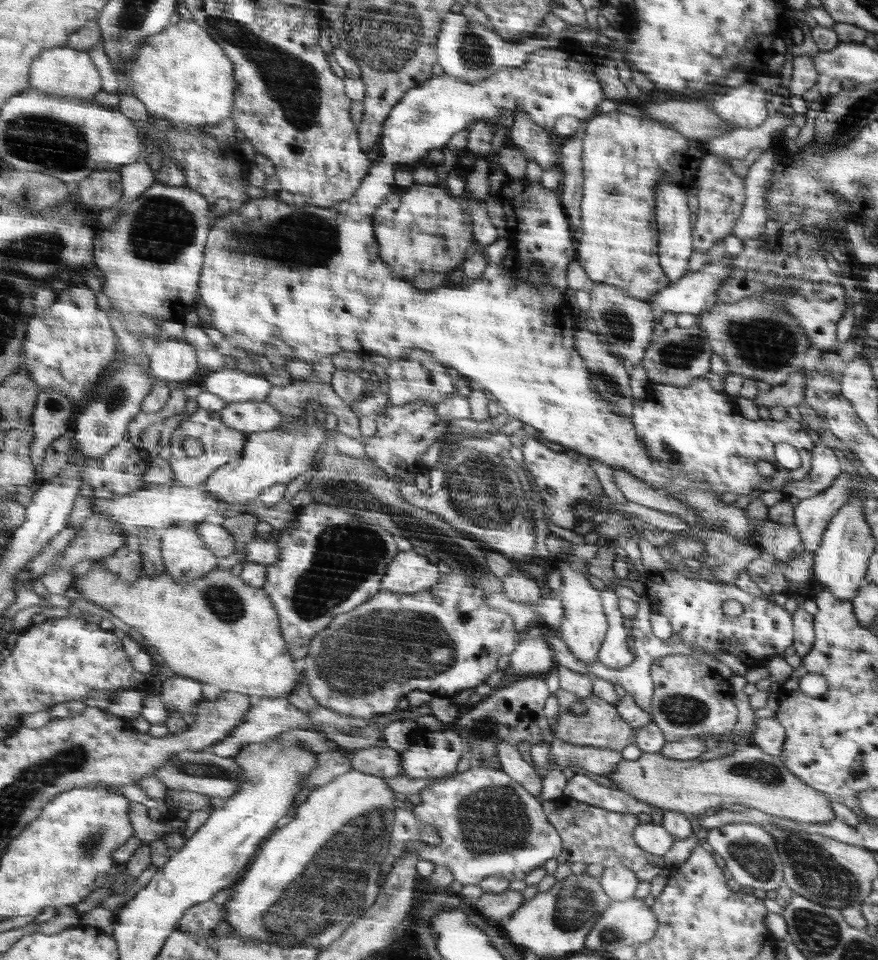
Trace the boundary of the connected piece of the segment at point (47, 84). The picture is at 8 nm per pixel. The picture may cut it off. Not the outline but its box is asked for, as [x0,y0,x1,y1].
[32,46,104,102]

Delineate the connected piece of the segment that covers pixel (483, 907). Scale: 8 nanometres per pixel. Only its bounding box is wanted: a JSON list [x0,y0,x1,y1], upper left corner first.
[473,888,524,925]

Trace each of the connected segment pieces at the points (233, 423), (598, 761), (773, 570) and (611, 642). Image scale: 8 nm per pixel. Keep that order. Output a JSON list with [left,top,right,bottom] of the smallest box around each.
[[221,400,282,443],[534,737,622,779],[745,557,788,596],[597,583,635,669]]

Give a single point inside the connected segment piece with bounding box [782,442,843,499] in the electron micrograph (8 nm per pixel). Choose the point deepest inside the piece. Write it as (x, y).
(825, 465)

